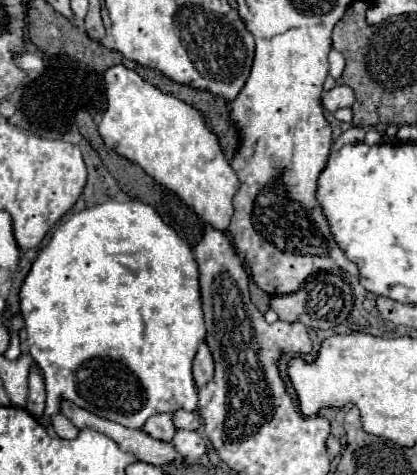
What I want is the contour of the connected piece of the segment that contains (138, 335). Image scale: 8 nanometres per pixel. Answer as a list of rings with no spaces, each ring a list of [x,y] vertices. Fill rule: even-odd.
[[[124,194],[119,198],[108,199],[100,205],[88,207],[80,213],[74,213],[66,223],[62,223],[56,229],[50,243],[40,251],[38,259],[32,263],[32,269],[20,287],[19,303],[19,313],[28,331],[30,355],[38,363],[38,367],[44,371],[44,383],[46,383],[46,393],[48,393],[48,401],[46,401],[48,413],[58,413],[60,399],[68,399],[76,403],[78,407],[92,411],[98,417],[110,419],[130,429],[140,429],[146,423],[146,419],[152,415],[174,413],[178,409],[186,409],[186,411],[196,409],[198,393],[192,379],[192,359],[196,355],[196,347],[206,335],[202,307],[200,307],[198,267],[196,267],[192,249],[188,247],[188,243],[180,239],[178,233],[172,227],[168,227],[150,205],[140,203]]]

